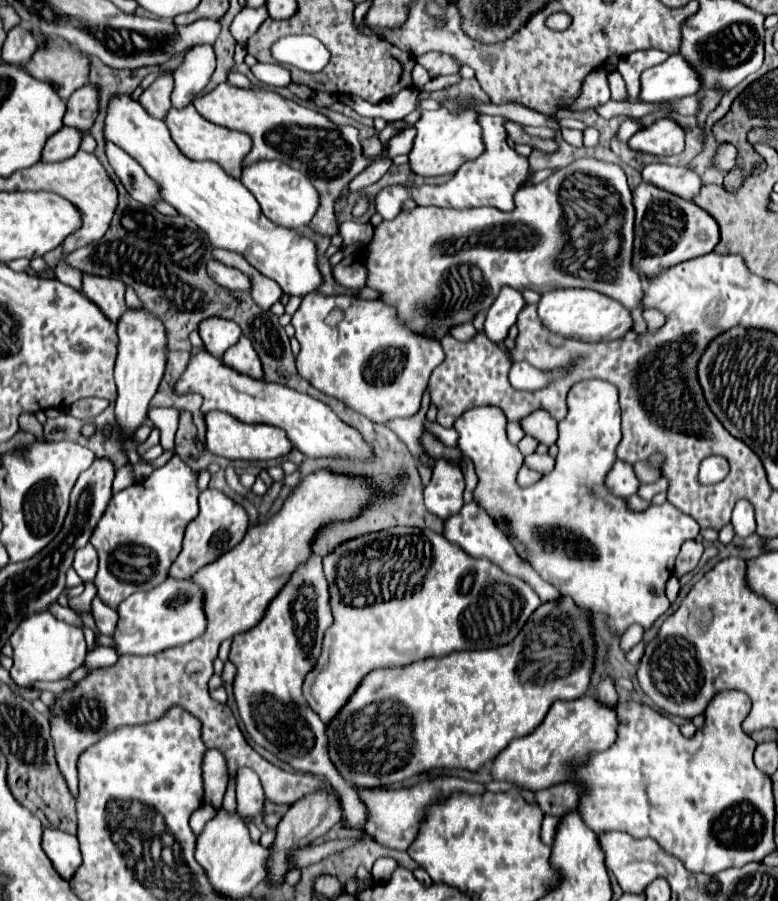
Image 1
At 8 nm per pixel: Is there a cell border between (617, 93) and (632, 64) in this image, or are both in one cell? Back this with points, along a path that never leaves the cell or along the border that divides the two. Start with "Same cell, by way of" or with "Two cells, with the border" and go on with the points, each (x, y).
Two cells, with the border (616, 68), (618, 69), (618, 72), (620, 72), (622, 78), (624, 79), (628, 99)

